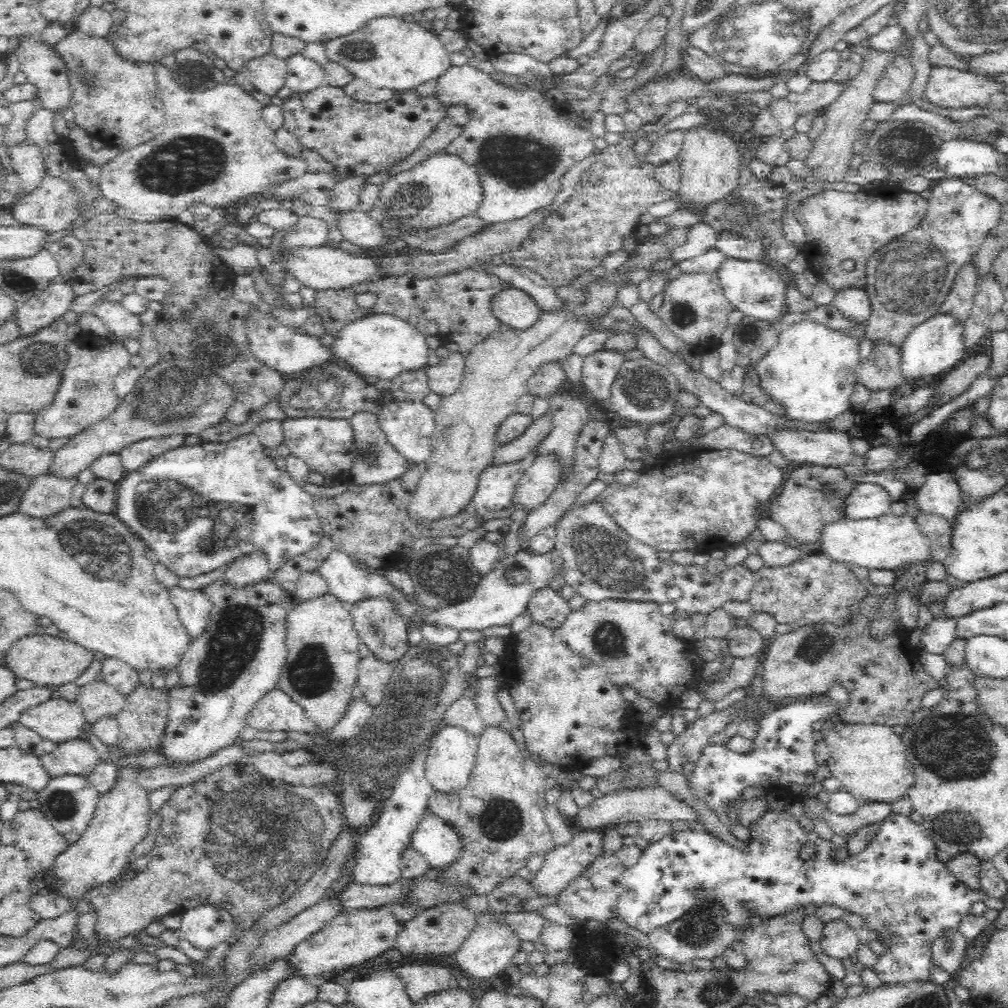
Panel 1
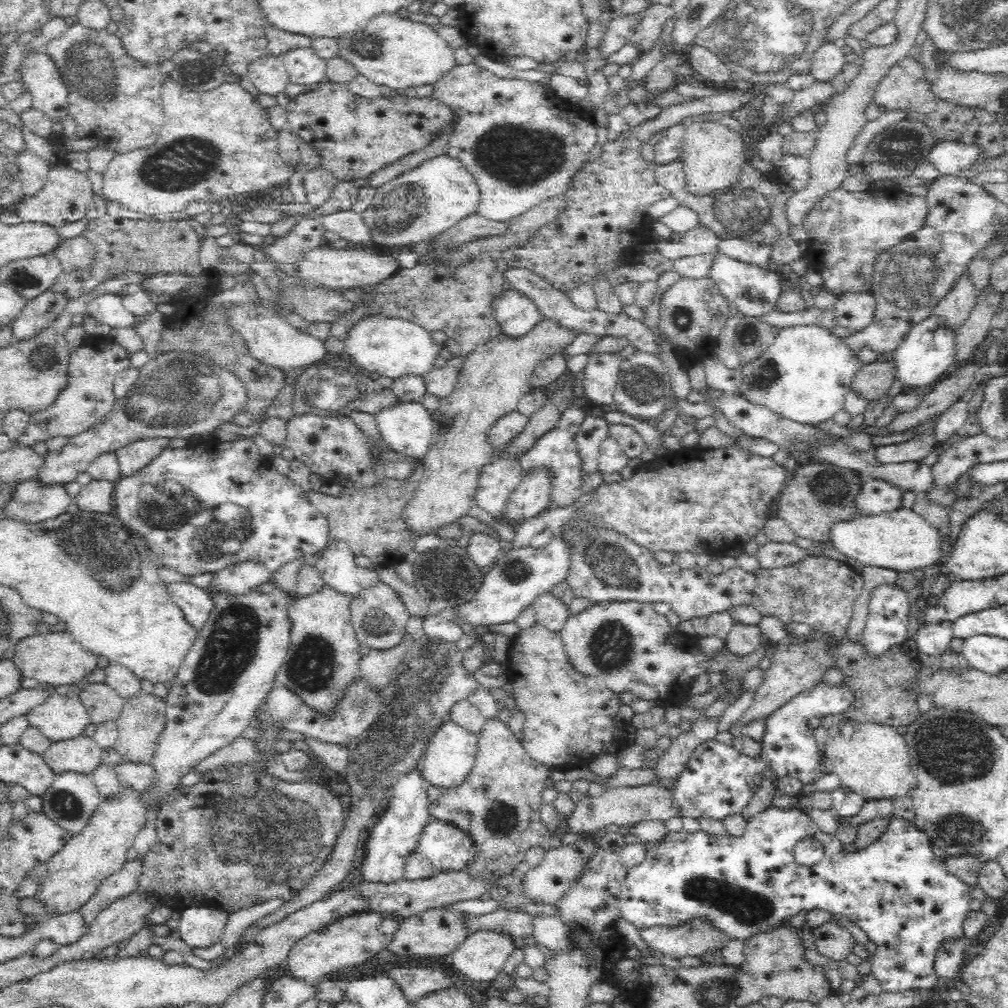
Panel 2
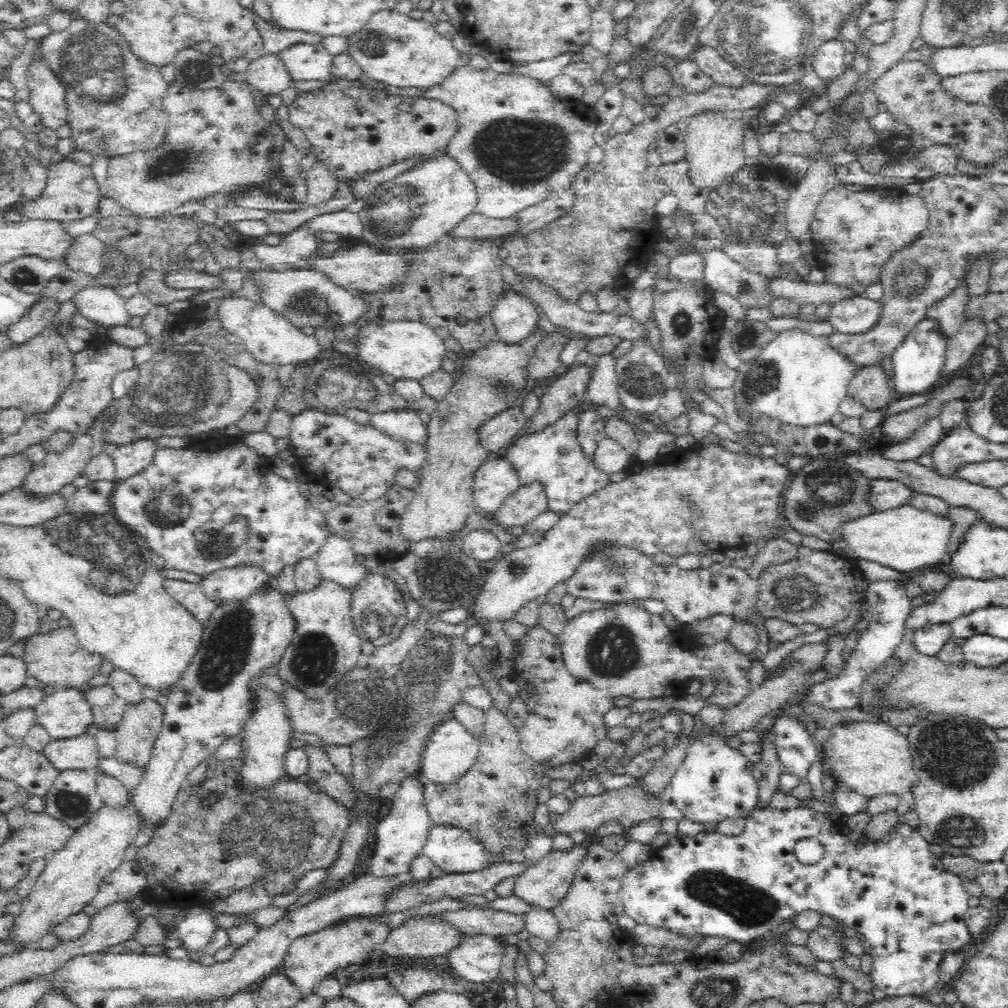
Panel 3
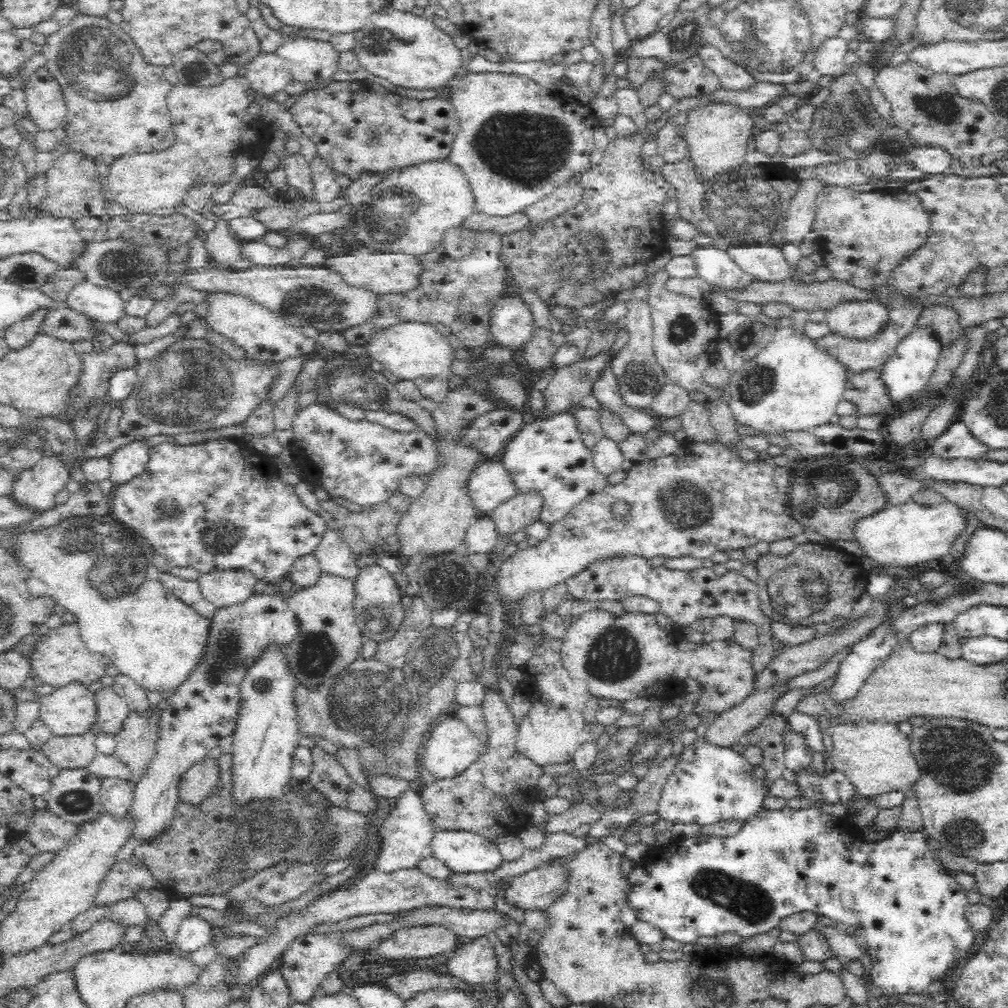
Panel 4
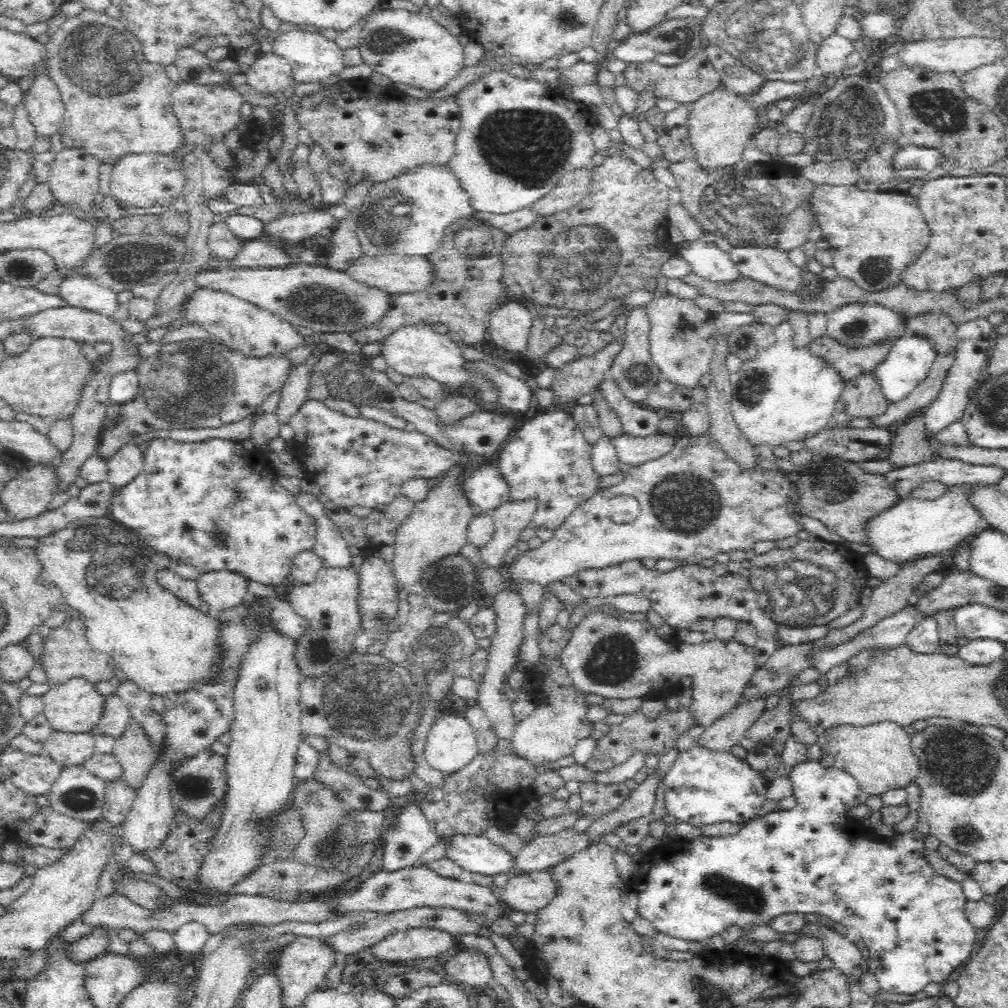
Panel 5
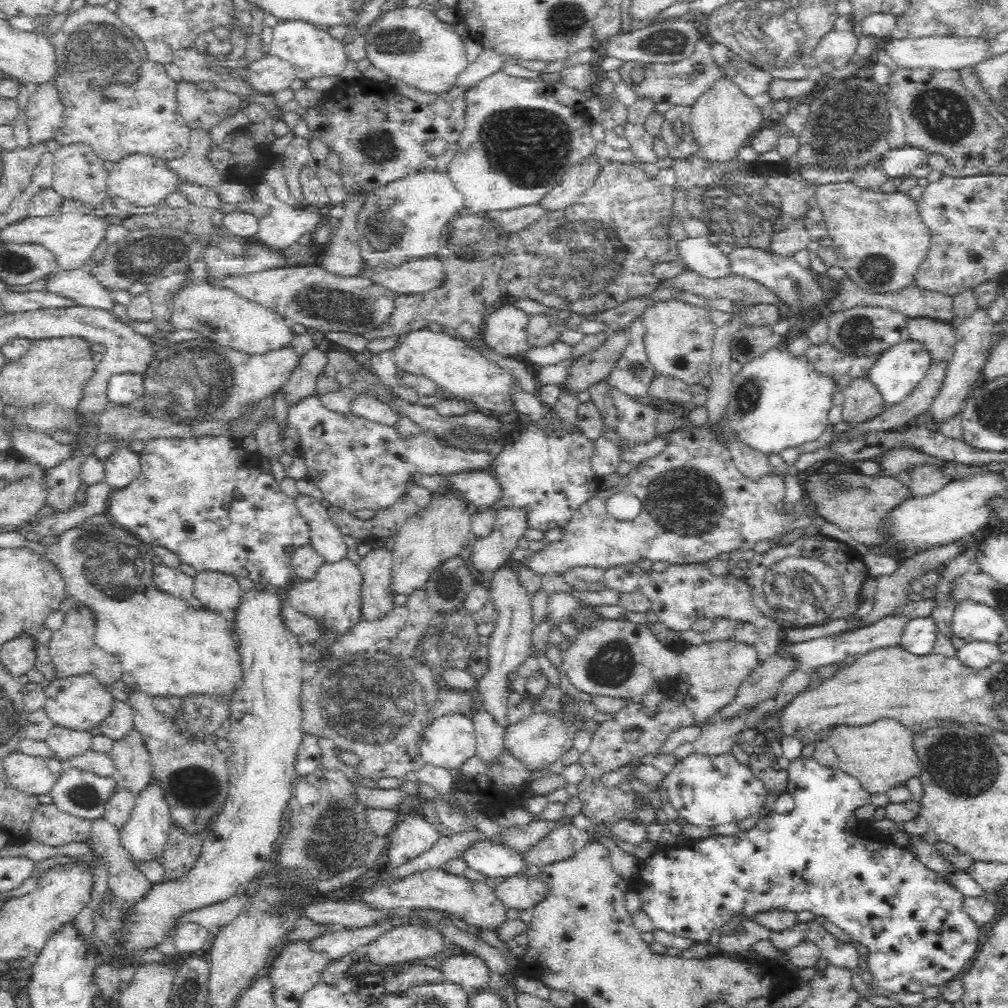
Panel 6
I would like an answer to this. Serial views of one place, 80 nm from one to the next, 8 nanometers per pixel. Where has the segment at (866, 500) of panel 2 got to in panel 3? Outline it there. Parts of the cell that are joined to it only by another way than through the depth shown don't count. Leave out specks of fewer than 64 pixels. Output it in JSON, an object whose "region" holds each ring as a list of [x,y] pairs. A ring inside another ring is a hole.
{"region":[[[873,480],[872,501],[876,504],[876,511],[902,506],[913,494],[914,490],[899,480]]]}

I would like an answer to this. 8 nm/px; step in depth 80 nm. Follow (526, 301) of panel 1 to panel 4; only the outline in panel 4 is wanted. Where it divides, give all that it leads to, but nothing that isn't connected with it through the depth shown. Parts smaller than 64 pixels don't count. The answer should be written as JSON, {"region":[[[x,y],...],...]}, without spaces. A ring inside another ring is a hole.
{"region":[[[510,292],[490,311],[490,345],[511,352],[523,350],[536,328],[533,314],[518,294]]]}

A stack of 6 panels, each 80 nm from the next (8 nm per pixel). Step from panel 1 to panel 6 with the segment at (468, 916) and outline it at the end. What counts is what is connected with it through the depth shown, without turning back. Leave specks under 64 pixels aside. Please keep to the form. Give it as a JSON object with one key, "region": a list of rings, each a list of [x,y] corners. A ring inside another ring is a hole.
{"region":[[[398,925],[382,932],[361,950],[374,966],[408,965],[447,948],[442,933],[418,925]]]}

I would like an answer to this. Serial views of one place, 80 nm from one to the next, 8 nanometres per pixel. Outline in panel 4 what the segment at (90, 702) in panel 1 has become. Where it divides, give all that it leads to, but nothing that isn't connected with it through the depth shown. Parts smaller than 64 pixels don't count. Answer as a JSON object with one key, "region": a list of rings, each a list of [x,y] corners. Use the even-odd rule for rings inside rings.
{"region":[[[112,688],[102,689],[95,695],[98,709],[96,731],[116,736],[131,713],[130,707]]]}

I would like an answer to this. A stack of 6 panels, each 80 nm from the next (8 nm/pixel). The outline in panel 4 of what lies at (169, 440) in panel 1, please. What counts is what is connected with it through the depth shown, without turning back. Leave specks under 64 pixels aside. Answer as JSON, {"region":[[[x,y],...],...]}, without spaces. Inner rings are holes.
{"region":[[[140,440],[125,444],[122,448],[116,450],[109,457],[111,467],[109,480],[116,486],[120,486],[143,474],[149,460],[147,449]]]}

